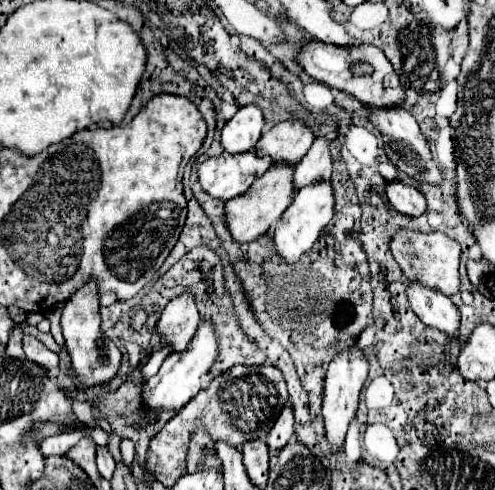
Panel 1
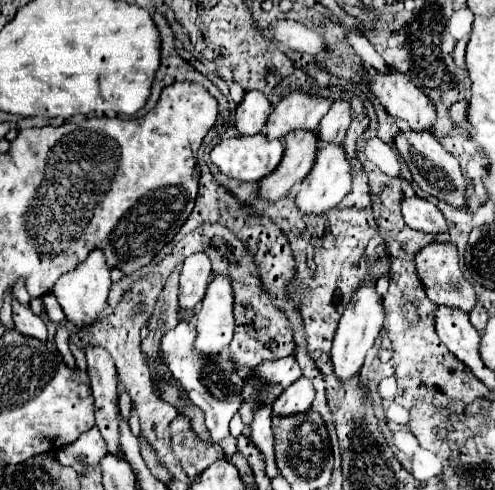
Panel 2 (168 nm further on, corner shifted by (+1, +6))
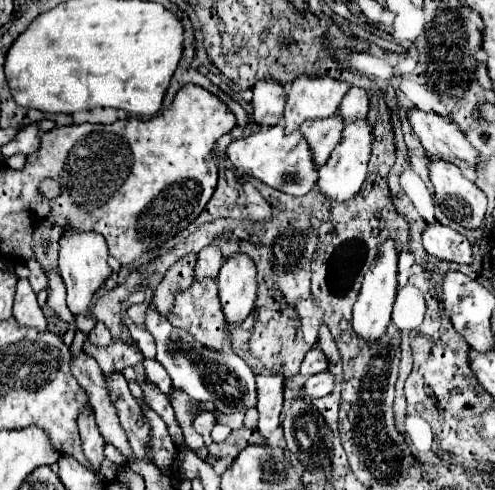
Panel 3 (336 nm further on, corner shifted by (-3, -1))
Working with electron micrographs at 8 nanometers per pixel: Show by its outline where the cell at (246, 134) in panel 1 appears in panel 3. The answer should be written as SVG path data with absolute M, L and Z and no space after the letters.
M261 79L253 87L253 117L261 127L281 123L285 109L285 89L275 79Z

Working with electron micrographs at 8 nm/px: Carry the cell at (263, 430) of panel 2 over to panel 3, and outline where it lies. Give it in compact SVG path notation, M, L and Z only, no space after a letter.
M281 373L257 377L257 409L259 409L259 433L267 439L277 429L283 405L283 381Z

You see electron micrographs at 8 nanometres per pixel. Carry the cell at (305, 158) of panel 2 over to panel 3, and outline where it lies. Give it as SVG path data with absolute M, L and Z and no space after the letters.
M331 115L329 119L311 119L301 125L301 133L309 141L317 167L321 167L329 159L331 151L341 141L343 127L345 123L341 121L341 115Z

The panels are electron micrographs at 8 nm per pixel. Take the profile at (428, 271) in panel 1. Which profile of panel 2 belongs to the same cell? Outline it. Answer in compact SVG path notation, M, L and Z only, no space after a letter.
M431 242L415 252L415 268L417 276L425 286L427 298L433 304L445 304L453 308L461 308L463 312L469 312L475 306L475 290L473 286L463 278L459 270L459 258L457 258L457 246L453 242Z

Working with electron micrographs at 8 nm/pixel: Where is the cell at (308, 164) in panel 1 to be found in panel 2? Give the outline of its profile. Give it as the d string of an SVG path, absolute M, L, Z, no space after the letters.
M335 100L317 130L319 148L329 142L333 142L333 144L343 142L343 136L345 136L345 130L349 128L349 124L351 124L351 106L343 100Z

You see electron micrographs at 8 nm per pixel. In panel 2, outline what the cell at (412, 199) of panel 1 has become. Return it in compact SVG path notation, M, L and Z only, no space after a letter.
M403 196L401 200L401 212L405 222L419 230L419 232L427 232L427 234L437 234L437 232L445 232L447 224L443 214L437 210L435 204L431 204L425 198L419 196Z

